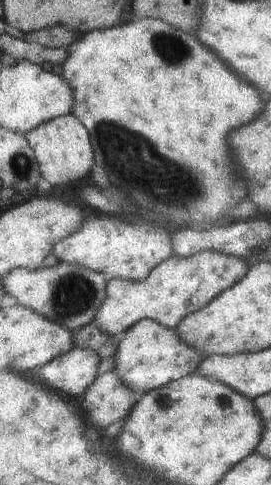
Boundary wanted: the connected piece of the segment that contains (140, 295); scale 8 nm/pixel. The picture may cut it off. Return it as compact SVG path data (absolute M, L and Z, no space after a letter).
M200 251L190 257L172 256L155 267L144 281L111 278L108 281L108 298L94 323L100 331L115 337L121 337L146 318L176 330L182 319L204 309L218 295L242 281L250 268L244 258L219 251Z

